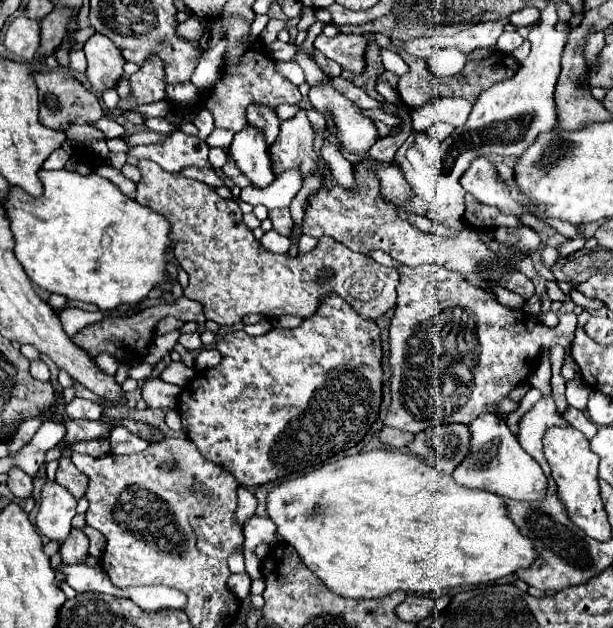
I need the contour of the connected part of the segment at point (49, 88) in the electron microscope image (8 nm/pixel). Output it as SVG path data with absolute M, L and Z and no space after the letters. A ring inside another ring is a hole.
M62 69L38 71L34 73L34 81L40 93L40 123L44 127L64 133L70 125L94 125L104 115L100 99L92 91L88 91L76 77L64 77Z

